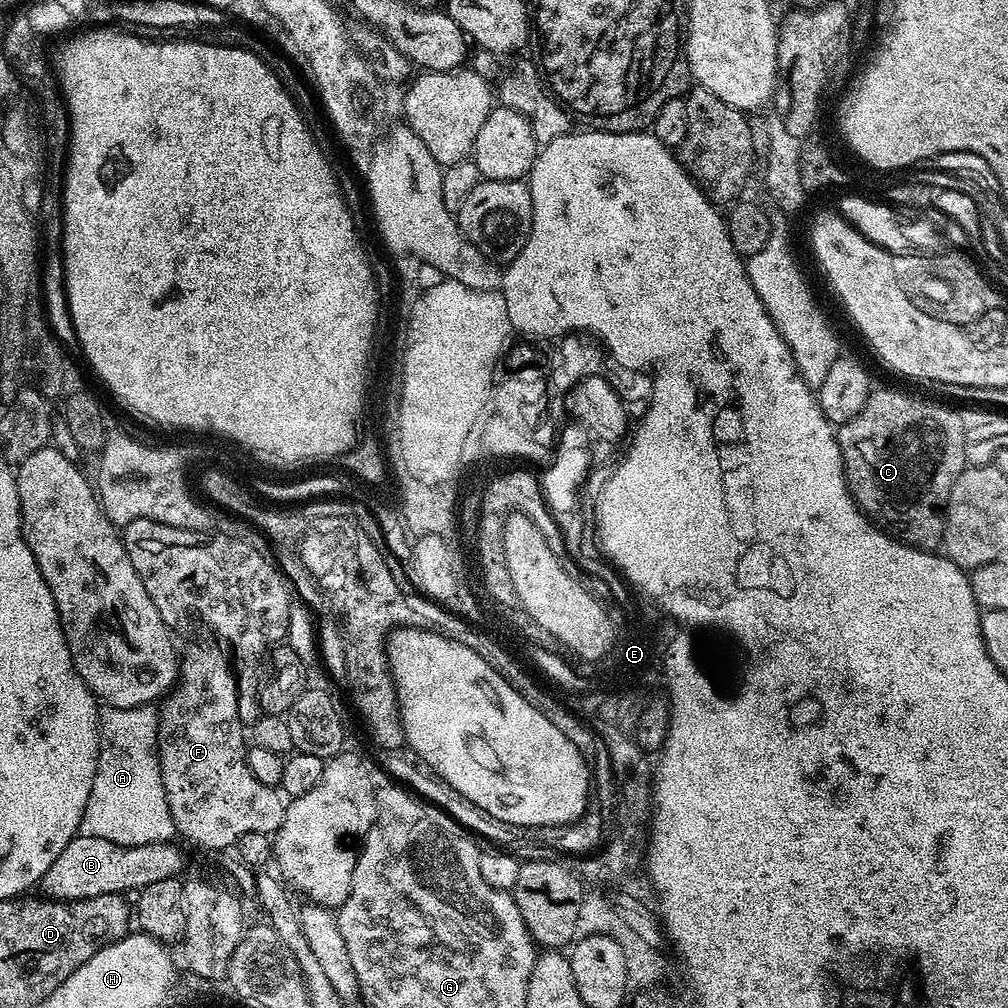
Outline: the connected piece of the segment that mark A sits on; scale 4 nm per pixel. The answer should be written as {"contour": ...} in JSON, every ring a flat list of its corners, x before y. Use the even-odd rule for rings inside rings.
{"contour":[[152,704,133,708,105,707,100,714,100,757,94,786,80,819,79,835,106,838,118,846,133,848,167,844,177,835,176,823,162,786,158,750,159,711]]}

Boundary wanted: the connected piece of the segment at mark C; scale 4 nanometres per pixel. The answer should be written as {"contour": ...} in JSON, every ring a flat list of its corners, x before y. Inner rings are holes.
{"contour":[[879,388,868,393,866,406,850,422,839,425,836,432,848,488,858,507,877,528,912,548,939,549,944,538,944,508,958,474,966,467,966,438,962,435,960,412,892,388]]}

